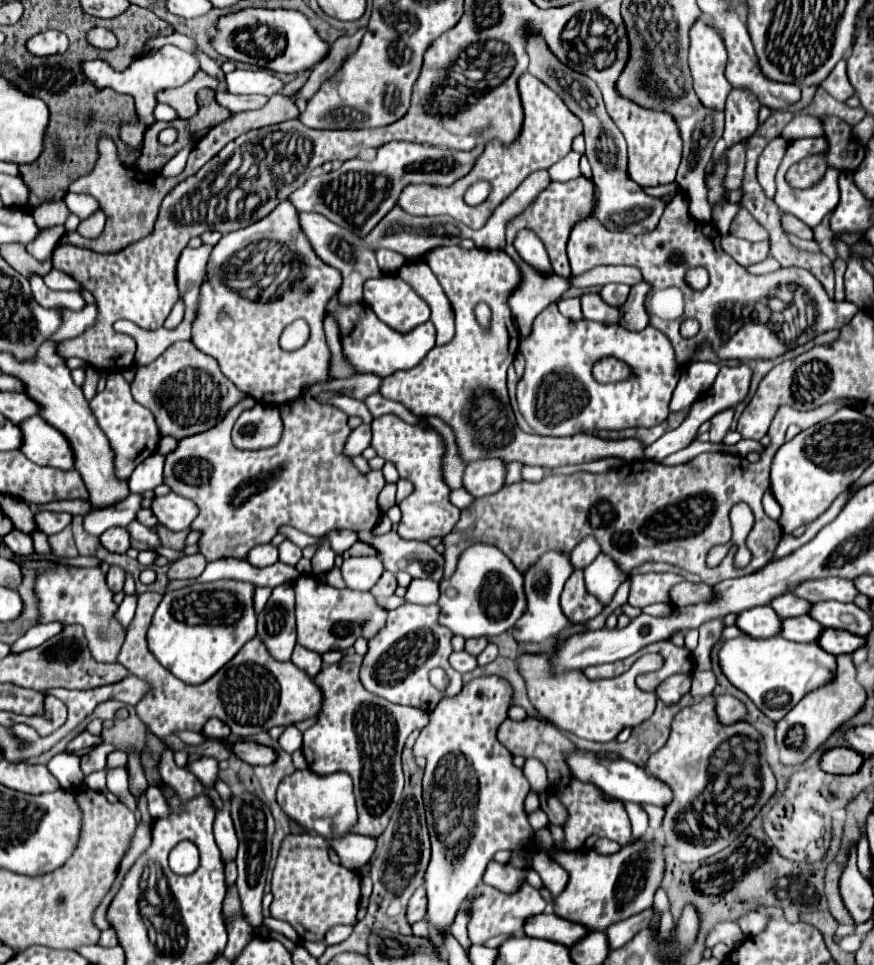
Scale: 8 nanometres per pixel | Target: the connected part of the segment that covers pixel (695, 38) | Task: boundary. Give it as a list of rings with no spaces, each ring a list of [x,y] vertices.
[[[697,20],[691,30],[691,48],[689,48],[689,66],[693,74],[694,90],[703,106],[711,110],[723,112],[723,106],[727,102],[727,94],[733,90],[733,86],[727,82],[725,66],[727,66],[727,48],[723,46],[723,38],[713,28],[709,28],[703,20]]]

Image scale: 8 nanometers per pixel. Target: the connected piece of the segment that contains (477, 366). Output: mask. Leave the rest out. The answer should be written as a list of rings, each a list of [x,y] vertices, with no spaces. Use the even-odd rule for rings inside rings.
[[[435,248],[425,254],[425,262],[441,282],[453,306],[455,338],[445,346],[435,346],[423,358],[423,362],[415,366],[415,370],[401,370],[391,374],[391,378],[385,378],[379,390],[385,398],[403,402],[417,416],[433,414],[443,418],[455,430],[461,456],[467,462],[475,458],[503,458],[505,462],[519,460],[524,465],[542,468],[547,465],[547,468],[552,469],[609,456],[617,456],[629,462],[643,460],[645,444],[635,438],[603,440],[585,432],[567,438],[531,436],[517,428],[509,404],[505,374],[519,348],[519,332],[515,330],[513,316],[507,306],[507,294],[519,284],[519,270],[505,252],[477,248]],[[479,302],[485,302],[491,308],[489,330],[483,328],[475,318],[475,306]],[[479,394],[491,394],[491,408],[489,404],[483,404],[485,400],[475,400]],[[487,410],[491,414],[491,432],[477,432],[475,418]]]

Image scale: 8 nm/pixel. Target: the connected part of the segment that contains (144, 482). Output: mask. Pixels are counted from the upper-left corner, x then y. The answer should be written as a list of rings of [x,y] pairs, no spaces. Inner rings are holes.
[[[157,452],[145,458],[131,474],[131,480],[129,480],[131,492],[147,492],[163,484],[163,462],[165,462],[165,456]]]

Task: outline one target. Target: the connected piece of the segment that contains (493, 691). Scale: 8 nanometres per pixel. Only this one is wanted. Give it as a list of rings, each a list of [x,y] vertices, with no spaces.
[[[503,676],[475,678],[455,698],[441,698],[413,746],[413,756],[425,756],[427,760],[423,800],[433,854],[425,882],[429,900],[427,920],[435,930],[429,938],[435,946],[441,946],[435,934],[449,930],[465,896],[479,886],[493,854],[523,848],[535,834],[523,808],[529,782],[513,764],[511,752],[497,740],[497,728],[507,718],[511,706],[511,682]]]

